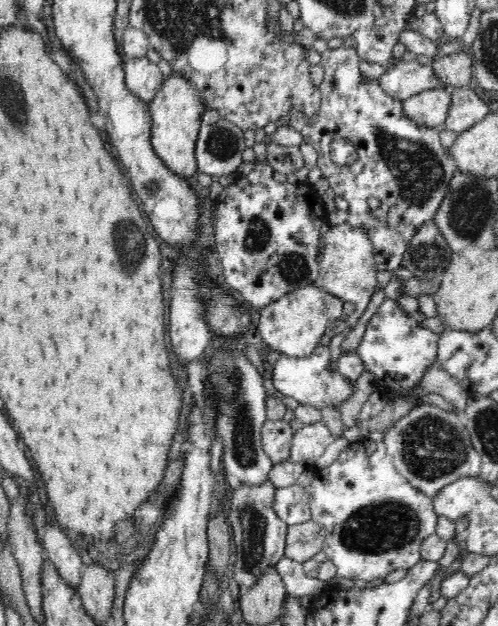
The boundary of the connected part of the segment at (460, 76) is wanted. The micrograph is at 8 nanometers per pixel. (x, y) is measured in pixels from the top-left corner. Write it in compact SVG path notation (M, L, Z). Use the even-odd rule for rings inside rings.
M465 47L458 53L442 57L437 63L431 61L431 66L445 89L468 87L471 82L471 75L473 75L472 56Z

